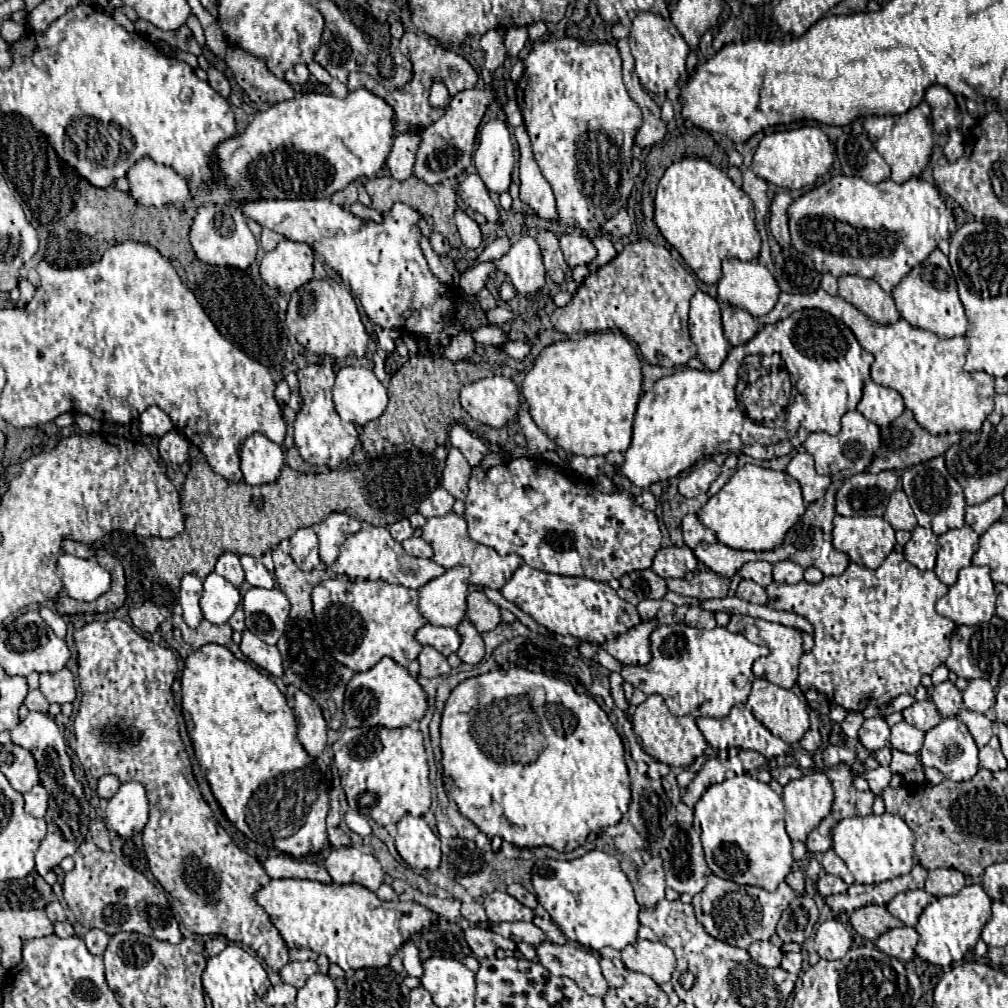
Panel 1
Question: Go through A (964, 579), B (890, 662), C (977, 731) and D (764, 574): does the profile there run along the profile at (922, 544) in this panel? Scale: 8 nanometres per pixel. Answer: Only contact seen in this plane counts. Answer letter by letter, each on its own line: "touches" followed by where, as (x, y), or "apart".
A: apart
B: touches (914, 564)
C: apart
D: apart

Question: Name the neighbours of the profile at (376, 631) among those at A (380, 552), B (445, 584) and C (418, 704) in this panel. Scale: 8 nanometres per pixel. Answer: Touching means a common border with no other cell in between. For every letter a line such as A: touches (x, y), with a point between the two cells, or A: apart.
A: touches (378, 579)
B: touches (419, 607)
C: touches (379, 660)

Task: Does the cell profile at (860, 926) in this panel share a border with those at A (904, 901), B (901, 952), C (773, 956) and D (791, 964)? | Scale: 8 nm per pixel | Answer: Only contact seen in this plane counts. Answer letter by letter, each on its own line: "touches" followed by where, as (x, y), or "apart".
A: touches (894, 916)
B: touches (885, 932)
C: apart
D: apart

